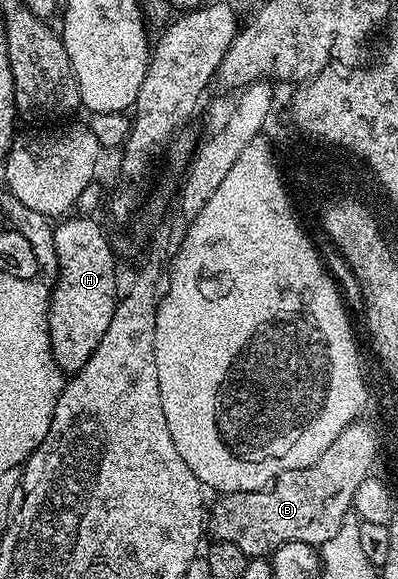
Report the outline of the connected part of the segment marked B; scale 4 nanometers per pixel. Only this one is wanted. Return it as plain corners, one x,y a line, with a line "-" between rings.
365,426
344,427
340,435
316,463
296,471
284,471
279,477
274,478
272,484
265,489
257,489
251,493
228,493
219,496
214,510
208,513
208,529
214,532
213,536
220,541
236,543
240,551
244,551
247,559
262,559
280,548
284,543
308,543
321,547
333,539
336,531
340,531
340,523
351,516
356,487
364,483
363,474
374,451
374,436

